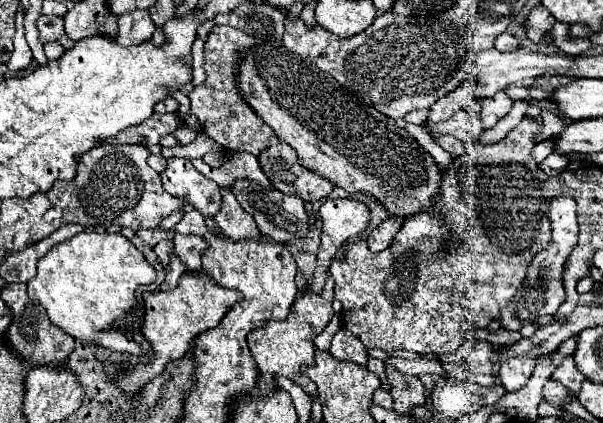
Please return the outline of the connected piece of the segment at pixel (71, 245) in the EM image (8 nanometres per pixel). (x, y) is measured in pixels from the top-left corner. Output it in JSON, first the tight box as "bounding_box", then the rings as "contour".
{"bounding_box":[28,231,154,355],"contour":[[[84,231],[54,245],[38,261],[38,273],[28,281],[28,295],[40,301],[48,311],[48,319],[68,335],[110,347],[112,351],[142,355],[140,345],[124,345],[126,337],[116,325],[134,307],[136,287],[154,283],[154,277],[154,267],[120,233]]]}

